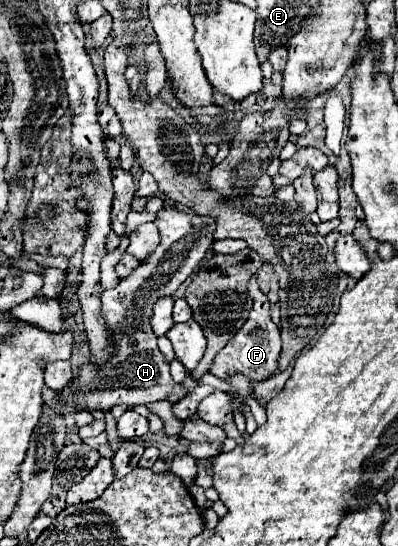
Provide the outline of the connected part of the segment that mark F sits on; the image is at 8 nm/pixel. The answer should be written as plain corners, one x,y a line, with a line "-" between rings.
256,275
250,279
250,297
254,299
254,307
250,311
250,319
244,323
242,331
238,331
234,335
234,339
214,359
214,367
212,367
210,373
220,377
220,379
228,379
228,377
240,373
240,375
248,377
252,383
258,383
258,381
264,381
264,379
272,377
276,373
276,369
278,369
280,331
270,319
270,305
266,301
264,293
258,289

